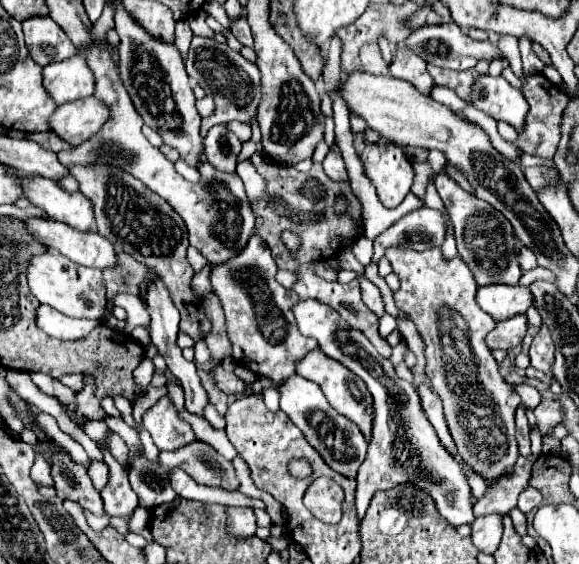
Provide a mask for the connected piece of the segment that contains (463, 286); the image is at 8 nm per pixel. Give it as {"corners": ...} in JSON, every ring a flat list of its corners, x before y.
{"corners":[[388,247,385,257,392,261,394,273,402,283,400,289,394,291,396,307,412,317,426,343,426,375,444,403,446,423,456,441,458,455,486,481,494,481,496,475,506,475,508,467,518,459,514,411,520,405,520,397,502,379,498,363,484,343,496,323,488,313,476,307,478,285,468,265,460,261,458,255,446,261,438,247,422,253]]}

